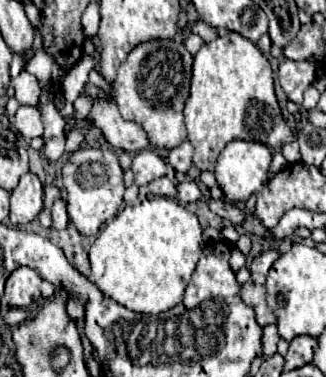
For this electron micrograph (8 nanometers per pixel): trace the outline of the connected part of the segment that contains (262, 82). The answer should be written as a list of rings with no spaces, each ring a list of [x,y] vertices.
[[[222,32],[216,40],[202,44],[194,56],[184,122],[188,140],[194,146],[194,164],[200,172],[214,172],[220,152],[236,138],[264,142],[266,146],[282,146],[298,134],[282,118],[278,108],[270,62],[254,42],[238,32]]]

